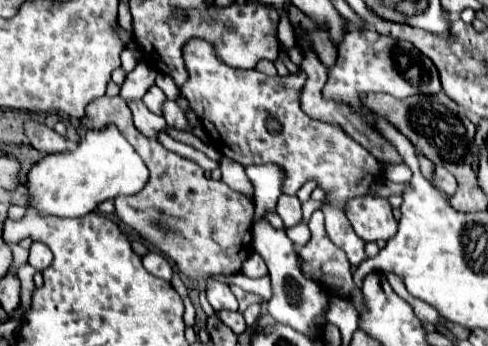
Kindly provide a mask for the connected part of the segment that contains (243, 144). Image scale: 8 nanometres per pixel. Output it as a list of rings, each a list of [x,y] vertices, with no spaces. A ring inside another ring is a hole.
[[[192,39],[186,43],[184,61],[190,79],[180,87],[180,91],[188,99],[190,109],[198,115],[202,125],[210,127],[206,135],[208,143],[244,167],[262,163],[282,165],[288,173],[282,191],[288,195],[296,195],[304,183],[314,181],[320,189],[326,191],[324,217],[330,241],[344,249],[354,265],[364,261],[364,241],[354,233],[350,221],[346,219],[344,207],[350,199],[370,193],[372,183],[376,183],[384,173],[384,163],[378,161],[360,143],[356,143],[340,125],[310,119],[300,109],[300,95],[308,75],[302,69],[286,77],[268,77],[254,69],[232,69],[218,61],[212,45],[202,39]],[[266,115],[278,117],[278,121],[282,121],[282,131],[278,135],[270,135],[266,131]],[[212,131],[218,135],[216,141],[212,139]]]

